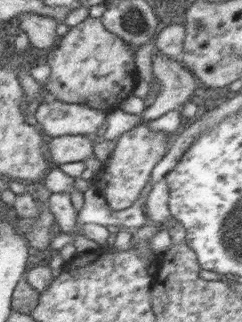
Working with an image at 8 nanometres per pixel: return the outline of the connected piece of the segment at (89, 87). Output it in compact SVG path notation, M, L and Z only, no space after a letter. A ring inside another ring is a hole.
M88 16L83 22L73 26L61 37L58 46L46 54L46 65L51 69L51 76L45 82L46 89L55 95L57 100L65 103L87 104L109 113L118 108L119 103L133 91L138 80L131 45L111 33L100 18Z

